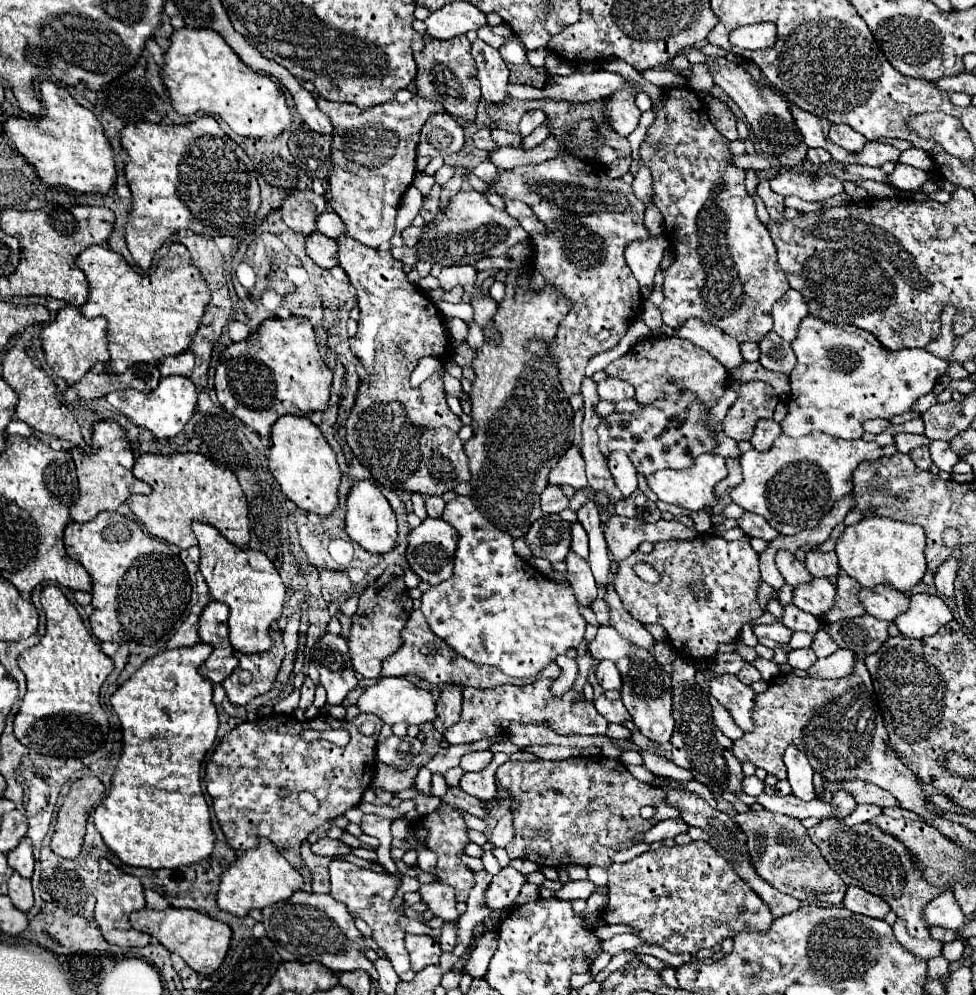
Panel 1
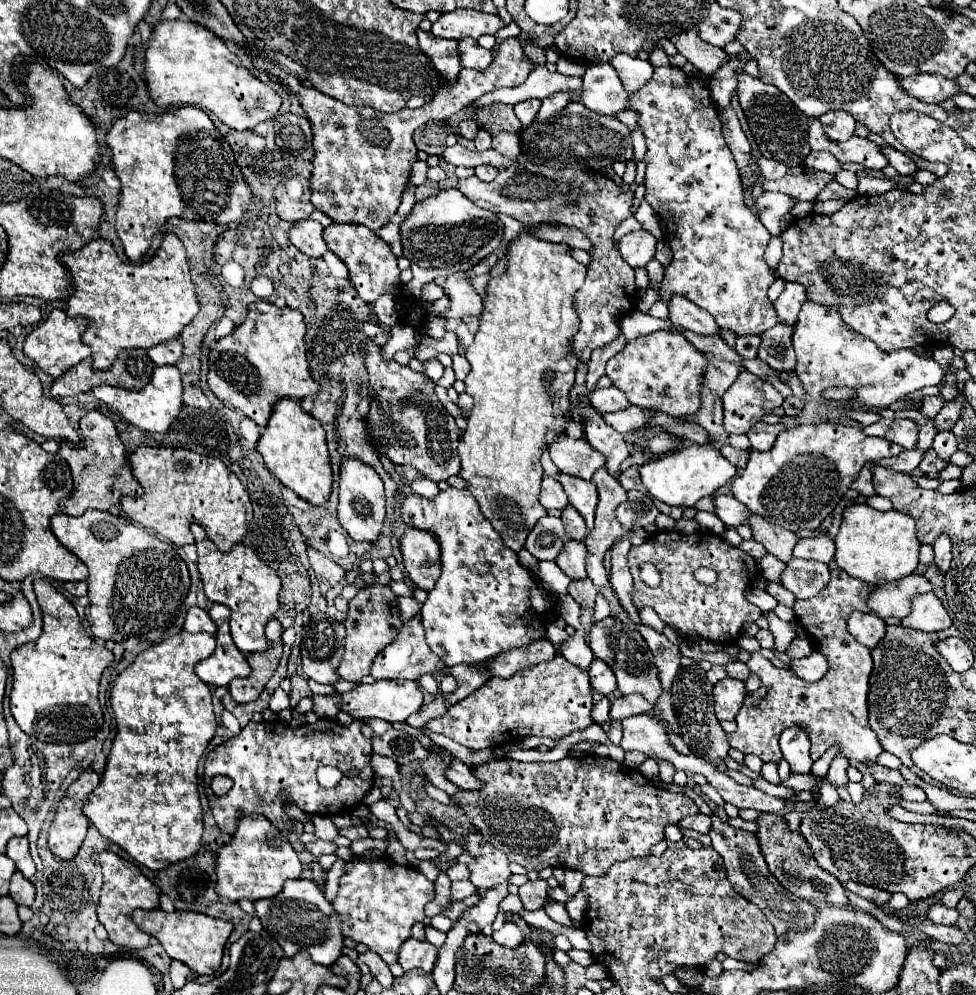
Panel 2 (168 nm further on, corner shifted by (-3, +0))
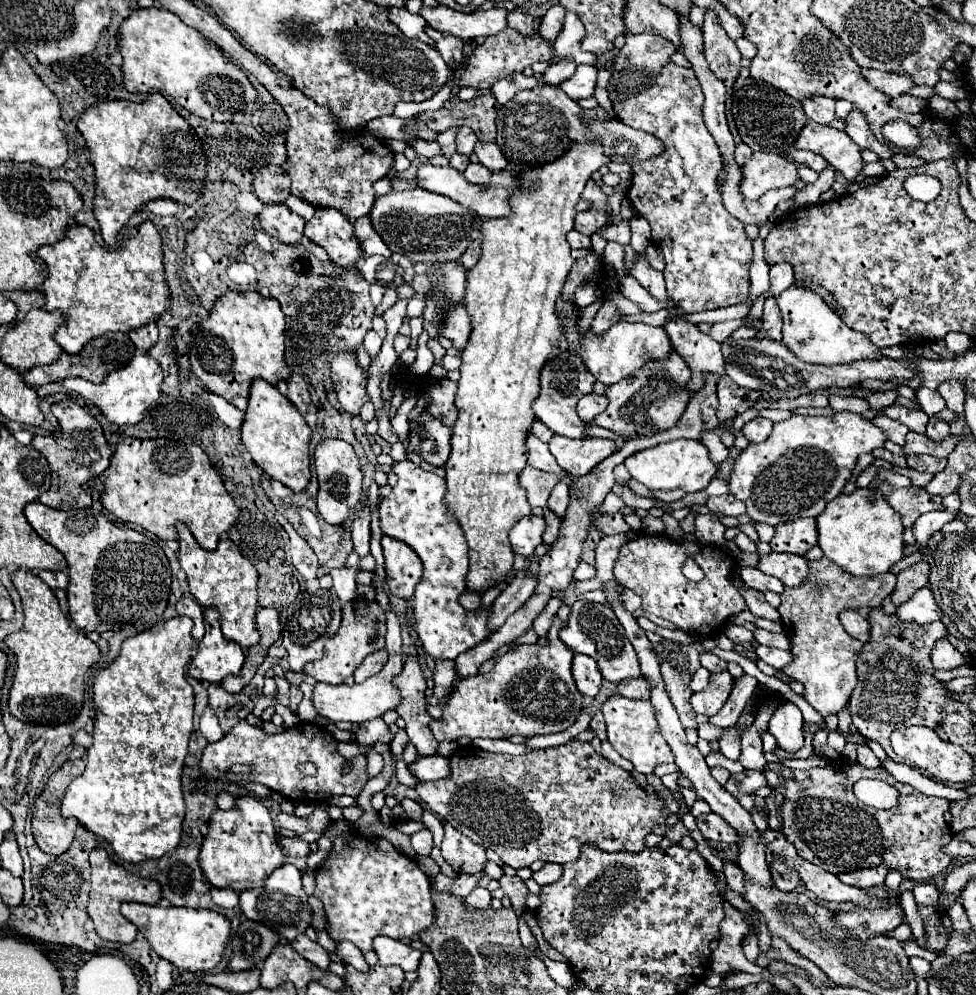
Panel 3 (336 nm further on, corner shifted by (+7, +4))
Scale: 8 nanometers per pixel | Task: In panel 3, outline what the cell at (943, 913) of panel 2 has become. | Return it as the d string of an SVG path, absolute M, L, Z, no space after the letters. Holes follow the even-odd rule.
M919 882L915 888L913 888L913 894L915 894L915 900L917 904L921 906L935 906L937 904L937 898L939 898L939 892L937 892L937 886L933 882Z

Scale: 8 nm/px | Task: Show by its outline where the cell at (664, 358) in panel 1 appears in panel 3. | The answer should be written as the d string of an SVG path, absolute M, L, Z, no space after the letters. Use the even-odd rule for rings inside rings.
M617 322L603 334L593 334L587 330L581 338L581 358L587 366L587 370L605 386L611 386L629 374L633 374L643 362L649 360L659 360L667 358L671 352L671 342L667 338L667 332L663 328L653 328L649 324L639 324L639 322Z

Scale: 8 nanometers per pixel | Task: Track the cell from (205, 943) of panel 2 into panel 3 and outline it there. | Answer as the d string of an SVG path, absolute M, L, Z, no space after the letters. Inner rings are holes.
M127 902L121 906L121 912L137 926L137 930L149 940L151 948L163 958L169 960L179 970L187 972L209 972L213 970L223 954L231 934L231 924L223 914L197 908L163 908L149 904Z

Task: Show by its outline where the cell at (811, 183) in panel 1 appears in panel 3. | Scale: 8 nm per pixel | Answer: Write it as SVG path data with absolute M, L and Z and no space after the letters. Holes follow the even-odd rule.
M753 152L753 156L741 166L741 174L743 180L739 184L739 192L749 200L757 200L773 188L793 186L799 178L797 168L791 162L769 152Z

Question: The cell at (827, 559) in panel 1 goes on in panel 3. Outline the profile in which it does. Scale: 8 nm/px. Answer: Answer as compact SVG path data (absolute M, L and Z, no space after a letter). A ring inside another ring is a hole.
M799 518L795 522L783 522L775 526L775 534L769 542L773 552L791 552L805 554L811 546L817 544L817 526L815 518Z

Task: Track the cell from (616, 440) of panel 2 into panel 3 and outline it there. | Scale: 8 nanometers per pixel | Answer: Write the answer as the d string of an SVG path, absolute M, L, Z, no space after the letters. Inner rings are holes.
M559 348L559 354L543 364L541 370L541 392L533 400L533 412L535 416L551 428L555 434L567 436L567 438L583 438L585 424L579 422L579 416L575 414L575 406L581 396L593 392L595 376L583 366L581 358L577 352L569 348Z

